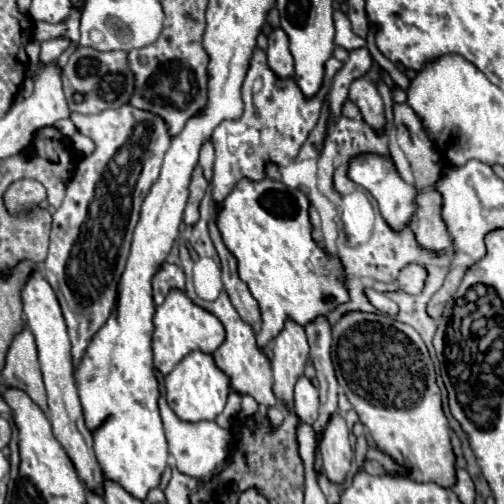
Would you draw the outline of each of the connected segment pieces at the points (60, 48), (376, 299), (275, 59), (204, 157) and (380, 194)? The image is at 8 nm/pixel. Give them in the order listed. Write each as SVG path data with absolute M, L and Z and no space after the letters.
M54 38L54 40L46 40L46 42L40 42L40 62L48 64L48 62L54 62L58 60L58 56L68 48L70 40L68 38Z
M364 288L364 296L366 296L368 302L370 302L376 310L380 310L382 314L388 314L388 316L392 316L392 318L398 314L398 306L396 306L386 294L376 292L374 288Z
M282 28L272 30L272 34L268 36L268 68L282 80L292 78L294 76L294 60L292 54L288 50L288 36Z
M204 142L200 150L200 166L204 172L204 178L210 182L212 180L212 166L214 166L214 146L212 142Z
M360 154L352 160L350 164L350 170L348 170L348 176L362 188L366 188L378 202L378 208L380 208L380 214L384 216L384 220L400 230L404 228L404 224L408 224L416 212L416 190L412 186L408 186L402 176L398 174L396 166L392 160L386 160L382 156L376 156L376 154Z

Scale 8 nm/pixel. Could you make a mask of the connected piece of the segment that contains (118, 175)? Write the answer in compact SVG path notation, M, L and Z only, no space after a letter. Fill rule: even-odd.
M130 104L108 108L94 116L72 114L72 122L78 132L94 140L96 150L78 162L66 198L52 214L54 222L44 278L62 306L76 366L88 340L108 320L108 312L116 304L116 286L130 252L140 204L160 174L162 158L170 146L170 134L168 124L160 116Z

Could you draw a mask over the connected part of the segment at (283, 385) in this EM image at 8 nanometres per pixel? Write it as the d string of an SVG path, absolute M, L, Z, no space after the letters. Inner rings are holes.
M286 322L284 330L272 340L272 372L274 396L286 410L294 410L294 384L304 374L308 360L306 332L296 322Z

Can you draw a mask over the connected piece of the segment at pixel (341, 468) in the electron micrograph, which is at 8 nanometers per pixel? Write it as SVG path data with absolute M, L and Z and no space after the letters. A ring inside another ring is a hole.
M340 414L332 416L324 428L324 436L320 442L320 452L324 458L324 474L330 482L342 484L350 470L352 448L348 442L348 426Z

